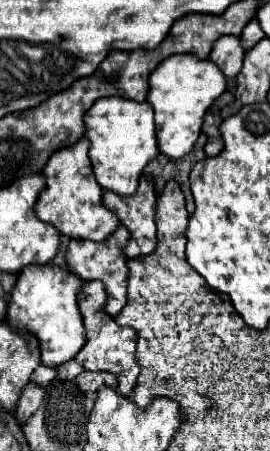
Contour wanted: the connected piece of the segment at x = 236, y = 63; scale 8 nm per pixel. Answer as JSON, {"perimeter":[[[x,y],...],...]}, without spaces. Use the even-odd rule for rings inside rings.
{"perimeter":[[[224,35],[214,43],[214,49],[210,53],[210,59],[222,69],[222,73],[228,79],[234,79],[242,69],[242,57],[244,49],[240,45],[240,37],[236,35]]]}

